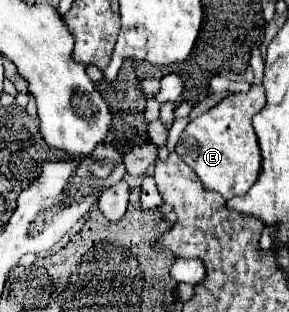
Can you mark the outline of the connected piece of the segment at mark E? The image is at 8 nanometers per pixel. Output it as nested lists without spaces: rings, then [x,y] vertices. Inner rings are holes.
[[[254,81],[248,93],[232,93],[222,99],[216,107],[206,111],[204,115],[192,119],[180,141],[176,145],[176,153],[190,165],[194,173],[198,173],[202,185],[206,189],[218,191],[224,199],[234,195],[246,195],[246,191],[254,185],[260,173],[260,149],[256,141],[256,133],[252,129],[252,117],[264,105],[264,89]]]

